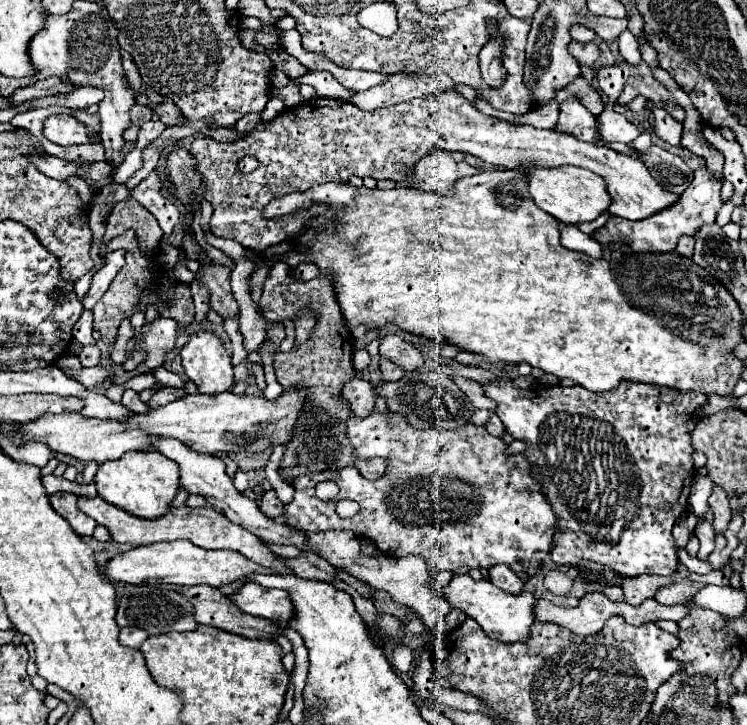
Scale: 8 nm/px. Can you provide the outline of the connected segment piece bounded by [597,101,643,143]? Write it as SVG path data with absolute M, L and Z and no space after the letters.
M605 103L605 111L597 117L599 119L599 137L605 141L619 141L619 143L633 143L643 129L627 121L621 113L613 111L613 103Z

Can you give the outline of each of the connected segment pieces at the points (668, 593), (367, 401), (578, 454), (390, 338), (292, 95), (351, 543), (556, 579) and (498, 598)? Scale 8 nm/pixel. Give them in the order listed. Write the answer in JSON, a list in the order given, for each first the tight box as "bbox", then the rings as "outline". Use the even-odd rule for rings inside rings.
[{"bbox":[655,579,699,605],"outline":[[[677,579],[673,585],[667,585],[657,591],[655,599],[663,605],[675,605],[675,603],[687,603],[695,597],[699,591],[699,583],[693,583],[689,579]]]},{"bbox":[343,379,375,417],"outline":[[[351,379],[343,385],[343,397],[351,403],[351,411],[359,417],[367,417],[375,411],[375,393],[369,381],[365,379]]]},{"bbox":[483,373,707,577],"outline":[[[501,373],[497,381],[483,383],[483,391],[485,391],[485,395],[489,399],[493,399],[497,403],[495,413],[503,421],[505,429],[513,435],[513,439],[521,439],[521,441],[527,443],[525,455],[531,461],[531,473],[543,485],[543,493],[551,501],[551,507],[553,507],[553,511],[557,515],[557,531],[555,531],[553,549],[551,549],[551,557],[553,557],[553,561],[557,565],[577,565],[581,559],[585,559],[585,561],[593,559],[597,563],[609,565],[613,571],[617,571],[617,573],[621,573],[625,577],[637,577],[641,573],[673,575],[677,571],[679,559],[677,559],[677,547],[675,547],[671,529],[673,529],[675,521],[689,507],[687,499],[689,499],[689,489],[691,489],[691,483],[693,483],[693,459],[691,459],[693,447],[691,447],[691,439],[689,439],[689,427],[685,425],[685,415],[695,413],[695,409],[701,407],[707,401],[707,397],[703,393],[679,391],[679,389],[647,385],[647,383],[635,383],[635,381],[621,381],[621,385],[617,389],[611,389],[611,391],[605,391],[605,393],[595,393],[595,391],[583,389],[581,385],[575,385],[575,387],[557,385],[557,387],[531,391],[531,389],[515,387],[513,379],[509,375],[505,375],[505,373]]]},{"bbox":[379,333,423,371],"outline":[[[389,333],[381,339],[381,347],[379,353],[387,359],[393,359],[397,365],[401,365],[405,371],[415,371],[423,365],[423,355],[421,351],[413,345],[403,341],[401,337]]]},{"bbox":[268,83,305,109],"outline":[[[291,83],[284,88],[271,88],[268,94],[269,99],[273,97],[281,97],[287,109],[297,107],[297,105],[301,105],[301,103],[305,102],[305,99],[303,99],[299,93],[299,85],[296,86]]]},{"bbox":[307,531,451,630],"outline":[[[339,531],[307,533],[307,537],[309,537],[309,545],[313,549],[317,549],[321,553],[321,557],[325,557],[335,569],[343,569],[343,571],[355,575],[356,578],[367,581],[373,589],[387,591],[397,603],[411,605],[423,617],[423,621],[429,625],[430,630],[449,615],[451,605],[447,605],[447,601],[441,601],[441,597],[437,597],[437,593],[429,587],[429,583],[431,583],[431,571],[429,571],[427,563],[421,557],[387,559],[381,553],[379,555],[361,557],[359,555],[361,541],[353,533],[343,533],[343,531],[341,533]]]},{"bbox":[545,569,571,595],"outline":[[[553,569],[545,573],[545,587],[555,595],[567,595],[571,589],[571,579],[567,579],[565,573]]]},{"bbox":[435,573,537,643],"outline":[[[469,573],[455,575],[447,587],[435,587],[435,589],[445,599],[449,599],[453,607],[459,607],[463,613],[473,617],[489,637],[499,641],[511,641],[511,643],[527,641],[527,637],[531,637],[531,625],[537,621],[533,611],[537,597],[533,593],[525,593],[525,591],[519,595],[503,593],[503,589],[495,587],[489,579],[475,581]]]}]

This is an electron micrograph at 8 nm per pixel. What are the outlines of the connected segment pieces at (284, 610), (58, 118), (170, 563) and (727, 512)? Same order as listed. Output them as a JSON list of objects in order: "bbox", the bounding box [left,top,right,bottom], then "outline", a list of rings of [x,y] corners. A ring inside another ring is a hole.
[{"bbox":[229,581,293,621],"outline":[[[253,581],[243,583],[239,591],[229,595],[229,599],[247,615],[265,617],[271,621],[281,621],[281,619],[289,621],[293,617],[291,601],[285,591],[267,589]]]},{"bbox":[43,115,97,145],"outline":[[[49,115],[43,127],[43,135],[57,145],[83,145],[97,139],[95,133],[89,133],[89,127],[75,119],[73,115]]]},{"bbox":[103,539,269,587],"outline":[[[177,539],[165,543],[153,543],[129,549],[111,557],[103,565],[103,575],[111,581],[121,583],[173,583],[173,585],[211,585],[219,587],[221,583],[229,583],[235,579],[243,579],[249,573],[269,573],[265,567],[255,565],[251,559],[243,557],[237,551],[209,551],[199,549],[191,541]]]},{"bbox":[709,485,731,533],"outline":[[[713,485],[713,493],[709,497],[709,507],[713,509],[713,515],[715,515],[715,521],[713,521],[715,533],[725,533],[725,529],[731,521],[731,507],[729,507],[727,493],[719,485]]]}]

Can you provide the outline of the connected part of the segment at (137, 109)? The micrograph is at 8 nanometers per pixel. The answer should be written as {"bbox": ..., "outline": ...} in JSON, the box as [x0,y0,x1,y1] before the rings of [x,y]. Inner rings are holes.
{"bbox":[129,105,151,127],"outline":[[[133,105],[131,107],[131,113],[129,113],[129,117],[131,117],[131,123],[135,123],[137,127],[141,127],[145,121],[149,121],[151,119],[151,111],[147,109],[147,107],[143,107],[143,105]]]}

